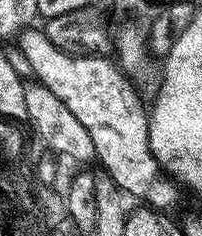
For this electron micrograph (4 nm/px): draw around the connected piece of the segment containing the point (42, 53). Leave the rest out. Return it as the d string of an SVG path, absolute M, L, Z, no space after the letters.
M28 28L20 31L21 54L25 57L30 72L37 77L34 79L40 85L51 88L51 92L55 92L55 96L59 96L59 100L63 100L63 104L67 104L67 108L71 108L71 112L77 117L79 124L83 124L83 128L87 128L87 133L91 135L91 144L95 144L96 161L101 162L100 169L108 174L111 180L115 180L115 184L119 184L119 188L131 192L134 200L144 204L148 209L162 212L172 211L172 206L181 198L182 187L170 178L165 169L155 160L149 143L150 111L141 103L136 90L131 86L133 84L127 79L120 65L116 61L108 62L107 59L101 58L105 56L86 56L81 52L60 50L55 44L51 44L44 29L35 29Z

